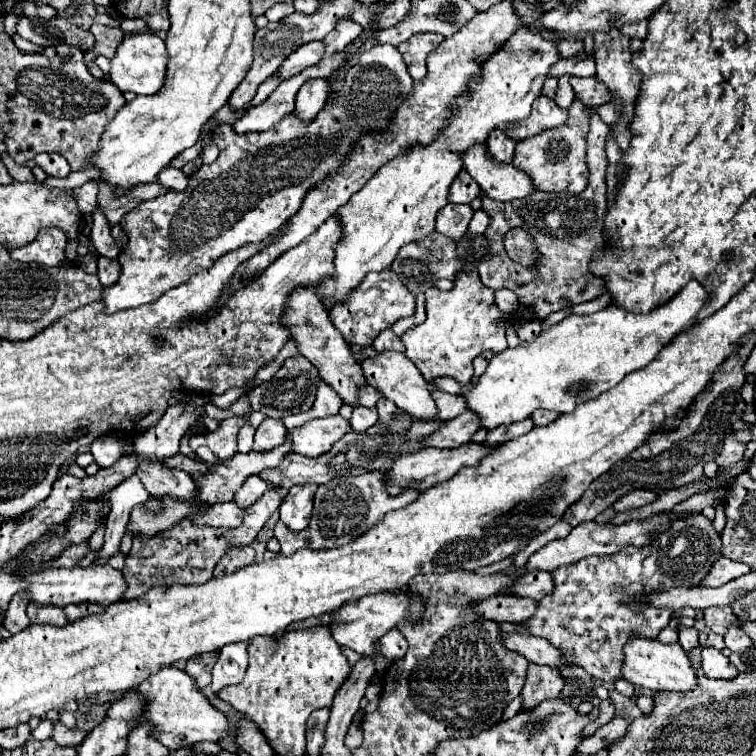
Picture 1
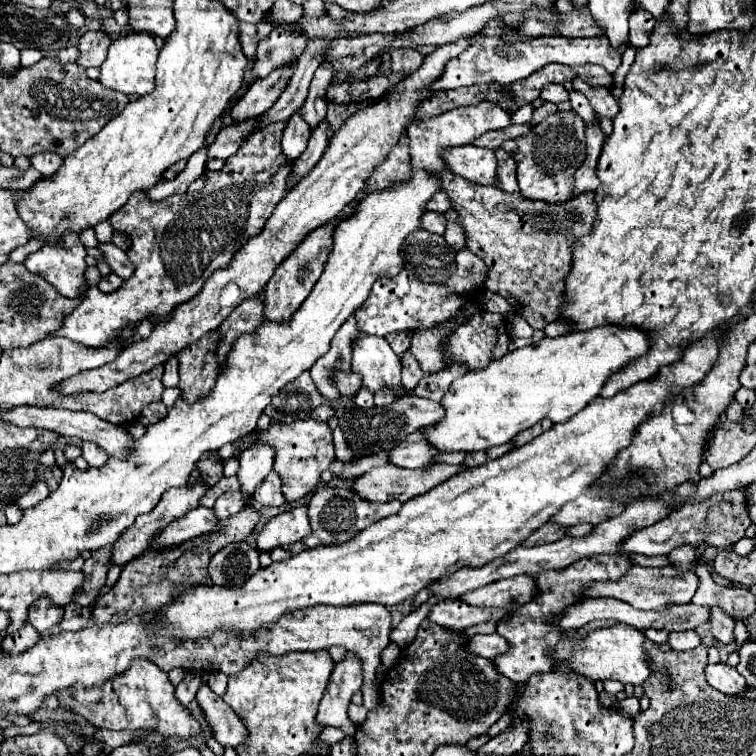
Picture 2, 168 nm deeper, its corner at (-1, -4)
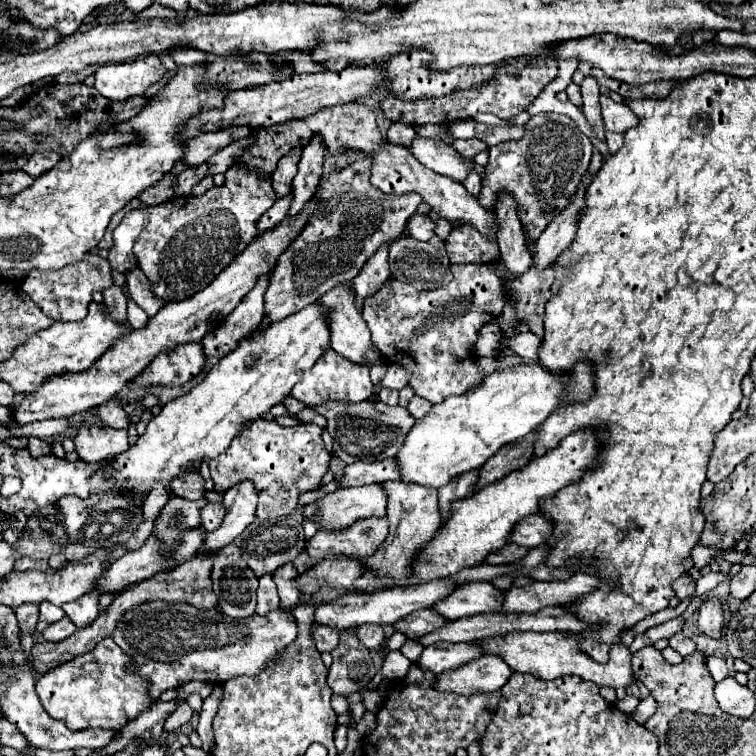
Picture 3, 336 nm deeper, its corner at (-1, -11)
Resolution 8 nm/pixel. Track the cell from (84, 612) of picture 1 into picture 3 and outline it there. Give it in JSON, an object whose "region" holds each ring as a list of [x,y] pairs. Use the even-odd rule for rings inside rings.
{"region":[[[65,616],[65,618],[61,618],[59,622],[55,622],[55,624],[51,624],[51,626],[47,628],[47,630],[43,632],[43,638],[45,638],[47,642],[61,642],[61,640],[69,638],[75,630],[77,630],[77,626],[71,624],[71,620],[67,620],[67,616]]]}

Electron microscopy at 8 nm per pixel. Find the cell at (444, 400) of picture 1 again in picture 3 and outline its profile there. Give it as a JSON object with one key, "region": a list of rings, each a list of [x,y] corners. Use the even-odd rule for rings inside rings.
{"region":[[[327,400],[319,406],[311,406],[317,414],[327,418],[329,424],[329,434],[333,438],[333,452],[345,462],[353,464],[357,460],[373,462],[373,460],[385,460],[393,458],[405,442],[407,432],[417,424],[417,418],[409,414],[407,408],[403,406],[387,406],[379,400],[365,400],[359,404],[345,404],[345,402],[335,402]]]}

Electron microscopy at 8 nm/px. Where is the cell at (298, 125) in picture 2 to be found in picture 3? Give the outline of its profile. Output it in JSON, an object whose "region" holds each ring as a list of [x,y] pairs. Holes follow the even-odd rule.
{"region":[[[297,146],[279,160],[275,174],[273,174],[273,188],[275,188],[277,196],[285,196],[291,192],[291,180],[297,172],[297,164],[301,160],[301,150],[303,150],[303,146]]]}

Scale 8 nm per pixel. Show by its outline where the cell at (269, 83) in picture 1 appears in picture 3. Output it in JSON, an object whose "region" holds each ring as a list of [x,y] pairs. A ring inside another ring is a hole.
{"region":[[[163,176],[163,180],[159,180],[159,184],[155,184],[155,188],[147,188],[147,192],[143,192],[141,200],[147,206],[157,206],[163,204],[171,198],[175,198],[175,188],[177,188],[177,176]]]}

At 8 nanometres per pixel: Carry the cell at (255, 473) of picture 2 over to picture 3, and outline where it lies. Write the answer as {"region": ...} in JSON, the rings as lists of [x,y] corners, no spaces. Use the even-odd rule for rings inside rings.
{"region":[[[243,480],[235,486],[231,486],[225,492],[225,506],[227,506],[227,514],[223,524],[215,530],[215,532],[207,532],[207,544],[201,548],[203,552],[217,552],[223,546],[231,544],[257,516],[257,490],[255,484],[251,480]]]}

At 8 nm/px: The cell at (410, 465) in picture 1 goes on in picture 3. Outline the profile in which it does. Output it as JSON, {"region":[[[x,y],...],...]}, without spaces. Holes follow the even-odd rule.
{"region":[[[383,484],[357,488],[339,488],[313,504],[307,504],[303,516],[319,516],[321,528],[347,528],[359,518],[387,516],[387,492]]]}

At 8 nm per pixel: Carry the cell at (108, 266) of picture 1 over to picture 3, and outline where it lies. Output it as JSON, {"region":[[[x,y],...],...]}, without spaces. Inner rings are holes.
{"region":[[[109,286],[107,290],[103,290],[103,302],[107,304],[107,310],[109,310],[111,318],[127,320],[127,306],[125,306],[127,300],[125,300],[119,286]]]}

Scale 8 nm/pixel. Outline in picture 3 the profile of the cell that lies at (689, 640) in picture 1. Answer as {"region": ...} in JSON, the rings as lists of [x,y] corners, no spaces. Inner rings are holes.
{"region":[[[683,632],[671,636],[671,638],[669,638],[669,646],[671,646],[675,652],[679,652],[681,656],[687,656],[687,654],[691,654],[691,652],[697,650],[695,642],[693,642],[691,638],[687,638]]]}

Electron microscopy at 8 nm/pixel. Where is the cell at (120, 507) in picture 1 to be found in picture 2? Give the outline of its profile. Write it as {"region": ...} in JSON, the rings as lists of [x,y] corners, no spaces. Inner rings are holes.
{"region":[[[103,547],[103,549],[91,553],[91,557],[85,561],[85,565],[81,567],[81,573],[83,573],[83,577],[87,577],[87,581],[83,581],[83,593],[77,593],[75,603],[83,605],[83,607],[95,605],[95,601],[101,595],[101,589],[105,585],[105,575],[109,569],[109,555],[111,555],[111,549]]]}

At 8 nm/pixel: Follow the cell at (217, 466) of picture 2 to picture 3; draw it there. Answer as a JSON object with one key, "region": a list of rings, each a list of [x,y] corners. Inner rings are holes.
{"region":[[[193,476],[191,480],[175,480],[175,484],[171,484],[171,492],[187,500],[201,500],[205,498],[205,482],[201,478],[193,482]]]}

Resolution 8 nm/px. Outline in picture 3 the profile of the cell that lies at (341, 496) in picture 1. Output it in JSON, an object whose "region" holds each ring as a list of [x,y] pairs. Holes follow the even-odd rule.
{"region":[[[363,518],[343,530],[319,530],[307,542],[307,556],[311,560],[335,556],[371,556],[387,538],[387,518]]]}

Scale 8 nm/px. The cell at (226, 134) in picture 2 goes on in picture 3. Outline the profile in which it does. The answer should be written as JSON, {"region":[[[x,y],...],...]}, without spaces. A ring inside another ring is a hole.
{"region":[[[201,164],[201,166],[195,166],[195,168],[189,168],[189,170],[181,172],[179,174],[179,186],[175,188],[175,196],[189,196],[193,186],[197,182],[201,182],[207,174],[209,174],[207,164]]]}

